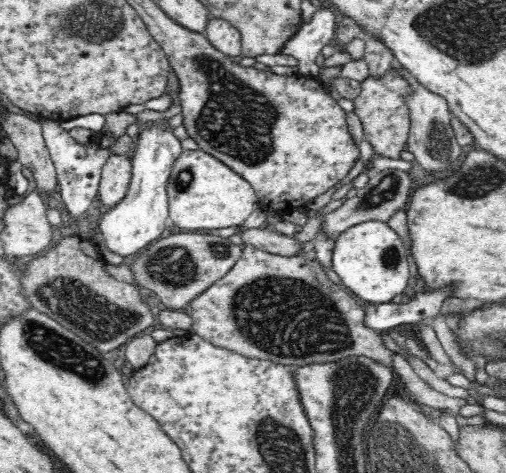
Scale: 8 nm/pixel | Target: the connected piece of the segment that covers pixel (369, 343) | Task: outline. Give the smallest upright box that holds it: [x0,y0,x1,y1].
[190,244,395,370]

